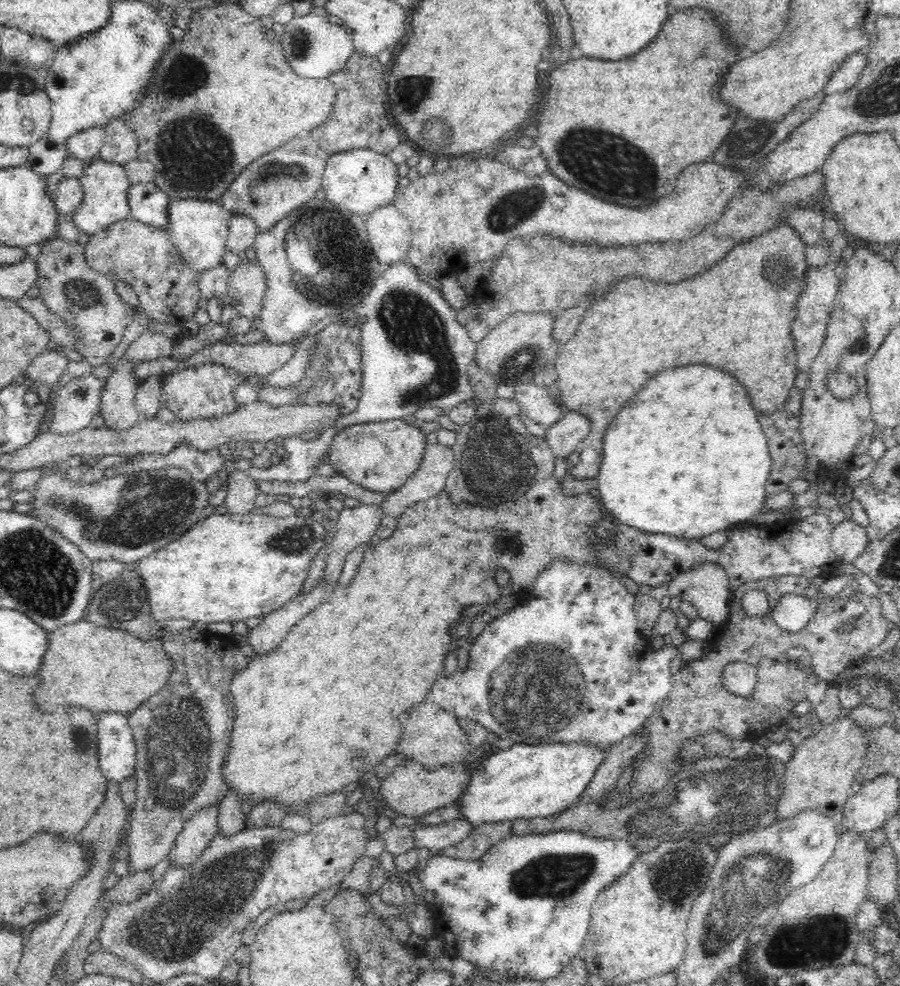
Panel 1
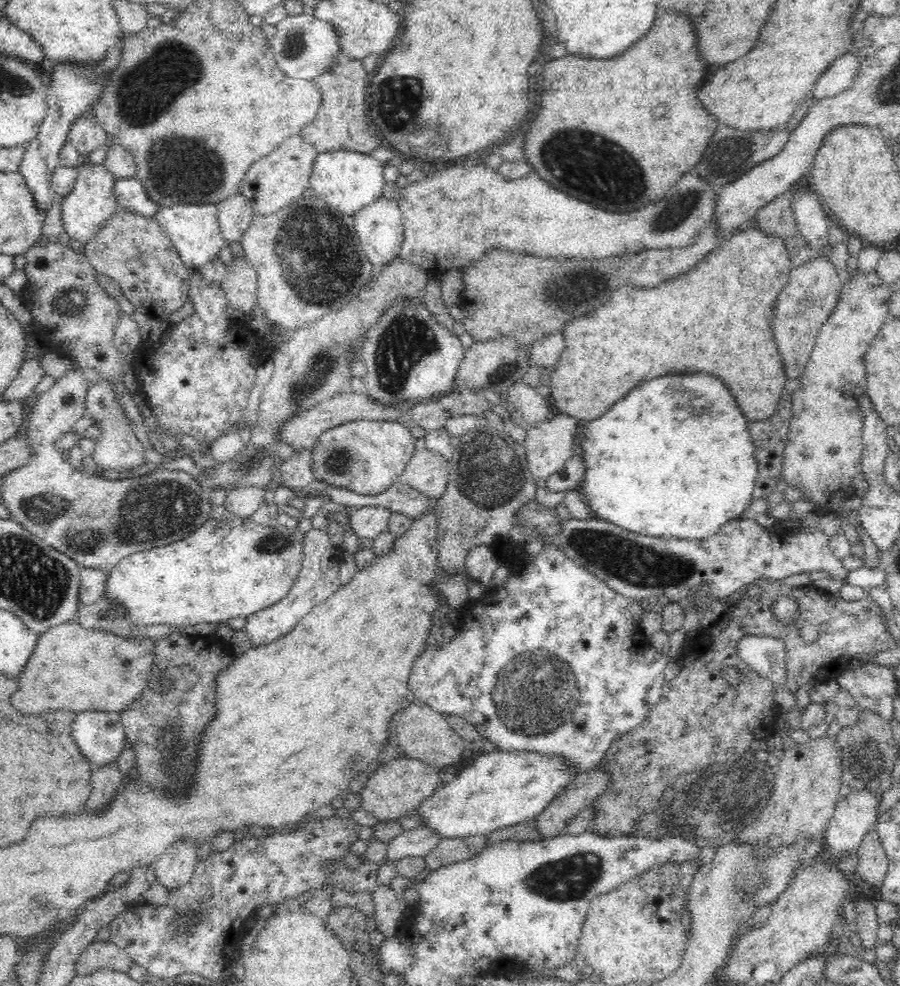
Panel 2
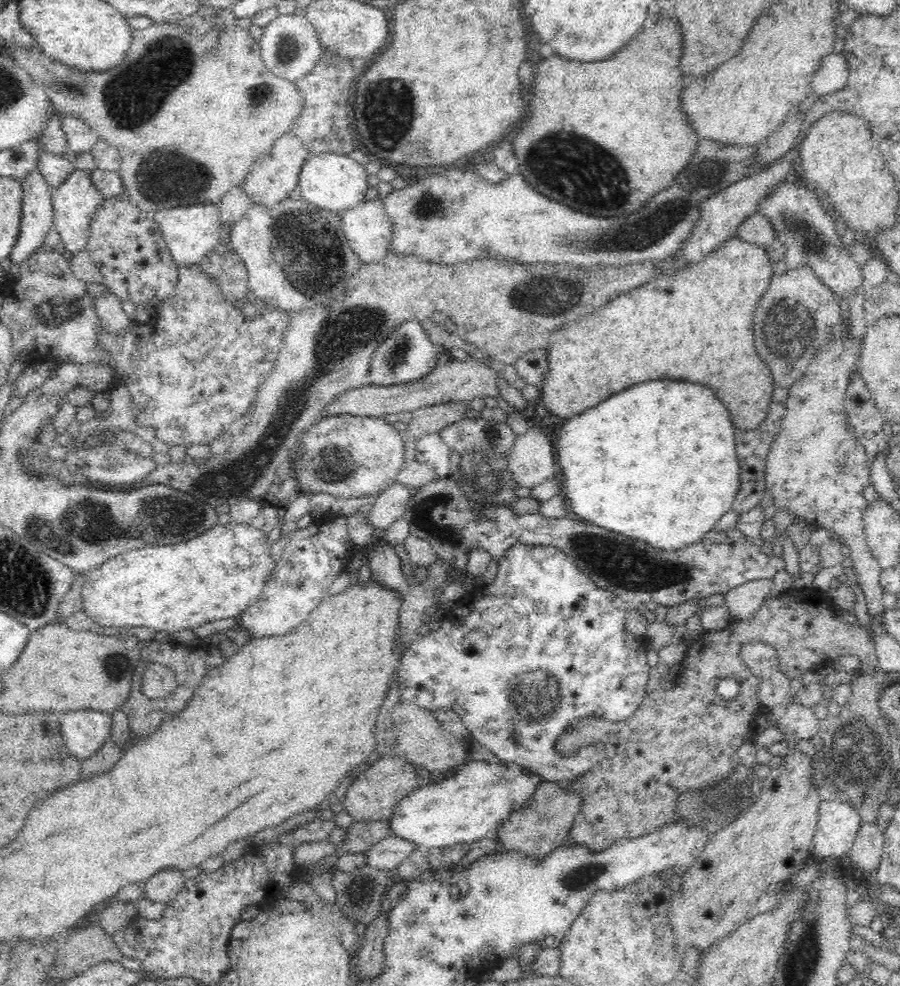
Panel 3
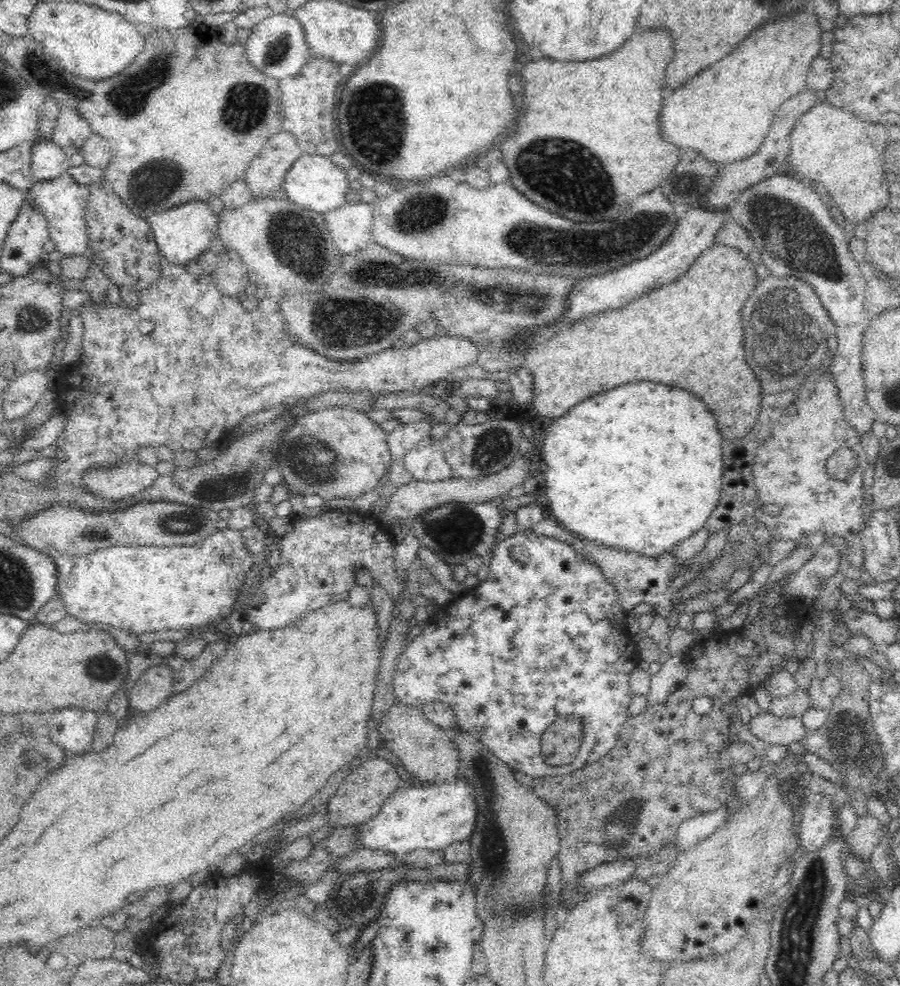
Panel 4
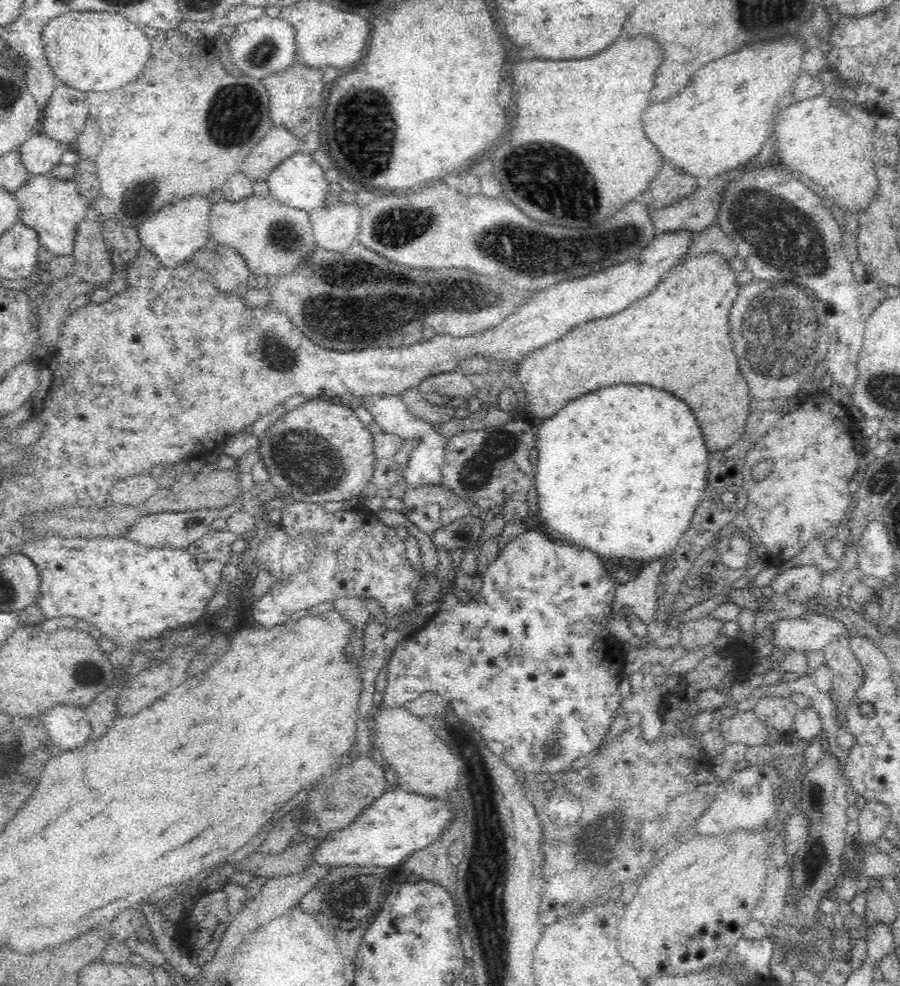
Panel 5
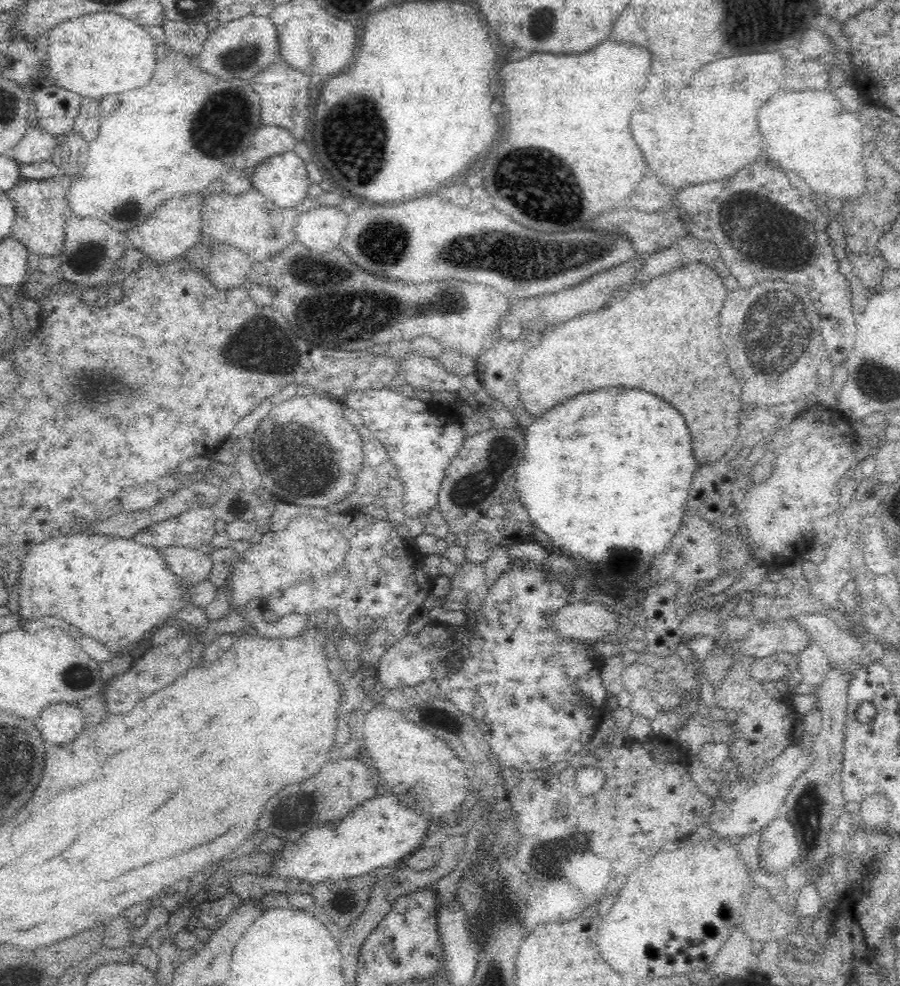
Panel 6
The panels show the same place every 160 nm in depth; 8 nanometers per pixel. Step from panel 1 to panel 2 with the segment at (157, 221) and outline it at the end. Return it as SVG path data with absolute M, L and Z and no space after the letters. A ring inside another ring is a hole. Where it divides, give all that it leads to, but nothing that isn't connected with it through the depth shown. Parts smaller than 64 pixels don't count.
M117 178L113 186L113 195L120 208L138 213L146 218L154 218L161 207L152 202L144 190L143 184L132 178Z

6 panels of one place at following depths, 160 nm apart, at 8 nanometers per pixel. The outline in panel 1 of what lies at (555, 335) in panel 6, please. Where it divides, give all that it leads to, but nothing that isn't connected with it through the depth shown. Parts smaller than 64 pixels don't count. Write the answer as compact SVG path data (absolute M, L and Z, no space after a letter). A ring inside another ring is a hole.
M788 224L770 230L758 237L744 240L734 246L726 258L709 269L697 273L690 280L678 284L662 284L640 277L626 277L610 292L598 298L596 304L584 314L574 338L558 353L555 363L555 382L559 389L558 401L565 411L576 411L590 422L588 436L567 456L570 478L595 478L602 457L604 434L610 422L652 376L662 370L708 364L734 374L748 390L752 406L760 414L768 415L780 410L793 389L797 369L796 352L791 335L791 324L796 316L796 301L806 286L806 242Z

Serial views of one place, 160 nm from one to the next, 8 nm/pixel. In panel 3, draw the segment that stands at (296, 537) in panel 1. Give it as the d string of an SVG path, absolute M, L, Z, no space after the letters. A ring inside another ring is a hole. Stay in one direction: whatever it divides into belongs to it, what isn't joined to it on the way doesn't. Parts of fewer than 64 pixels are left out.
M230 521L224 525L218 522L214 528L186 542L166 546L148 545L118 554L103 562L96 570L79 573L85 576L80 591L82 609L102 626L116 629L144 626L169 635L222 618L238 619L238 614L241 615L250 604L257 601L275 567L269 553L271 544L268 544L270 542L267 539L268 535L249 524Z

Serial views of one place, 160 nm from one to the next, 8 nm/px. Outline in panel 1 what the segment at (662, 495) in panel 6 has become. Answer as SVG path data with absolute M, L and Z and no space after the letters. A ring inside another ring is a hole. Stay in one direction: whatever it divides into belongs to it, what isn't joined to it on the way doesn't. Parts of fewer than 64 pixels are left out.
M680 366L674 370L660 372L650 382L646 382L646 386L642 386L642 390L630 402L626 402L626 406L610 422L603 438L600 452L602 462L598 474L595 476L597 480L595 490L598 491L601 504L604 504L603 509L609 515L615 516L614 520L620 520L622 524L628 524L628 526L652 534L662 533L686 539L699 539L707 534L725 530L739 522L754 520L764 513L763 501L767 498L765 484L772 464L767 446L768 439L758 424L758 412L752 408L746 388L736 378L732 378L730 374L716 370L712 366Z

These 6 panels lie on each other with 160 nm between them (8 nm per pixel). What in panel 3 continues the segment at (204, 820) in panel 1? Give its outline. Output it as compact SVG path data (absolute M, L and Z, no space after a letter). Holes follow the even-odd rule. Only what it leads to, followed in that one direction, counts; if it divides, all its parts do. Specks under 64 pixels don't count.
M162 870L148 878L143 896L152 902L167 903L176 898L185 882L183 870Z

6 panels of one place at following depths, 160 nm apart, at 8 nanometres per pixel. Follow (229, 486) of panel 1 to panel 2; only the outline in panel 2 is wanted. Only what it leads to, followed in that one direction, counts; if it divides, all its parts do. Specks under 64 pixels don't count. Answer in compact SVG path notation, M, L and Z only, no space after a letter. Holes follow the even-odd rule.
M244 486L234 488L227 492L225 508L232 515L240 518L251 518L251 516L265 502L267 488L258 486Z

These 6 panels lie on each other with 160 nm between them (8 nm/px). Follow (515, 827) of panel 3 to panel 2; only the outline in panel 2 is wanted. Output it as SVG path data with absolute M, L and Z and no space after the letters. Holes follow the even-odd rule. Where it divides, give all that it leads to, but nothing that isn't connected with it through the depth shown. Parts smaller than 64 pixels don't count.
M602 764L580 773L537 817L532 820L538 830L538 841L548 841L567 833L566 826L607 789L610 773L600 769Z

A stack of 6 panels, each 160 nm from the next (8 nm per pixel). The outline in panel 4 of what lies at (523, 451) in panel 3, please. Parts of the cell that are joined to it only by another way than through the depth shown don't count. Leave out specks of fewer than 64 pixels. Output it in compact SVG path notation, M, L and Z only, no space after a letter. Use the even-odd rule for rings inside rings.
M520 453L514 462L505 468L504 470L498 470L494 474L488 474L488 476L478 476L476 478L457 478L446 479L443 481L419 481L412 479L409 483L403 484L397 488L397 491L391 496L390 501L383 508L383 511L378 516L379 522L386 527L389 524L389 520L392 518L404 518L408 522L414 520L414 518L420 518L422 514L426 514L428 510L434 510L434 508L445 506L447 503L484 503L502 497L503 494L511 492L512 488L520 486L528 476L528 472L533 472L536 475L536 466L534 465L536 460L533 459L533 463L522 459Z

